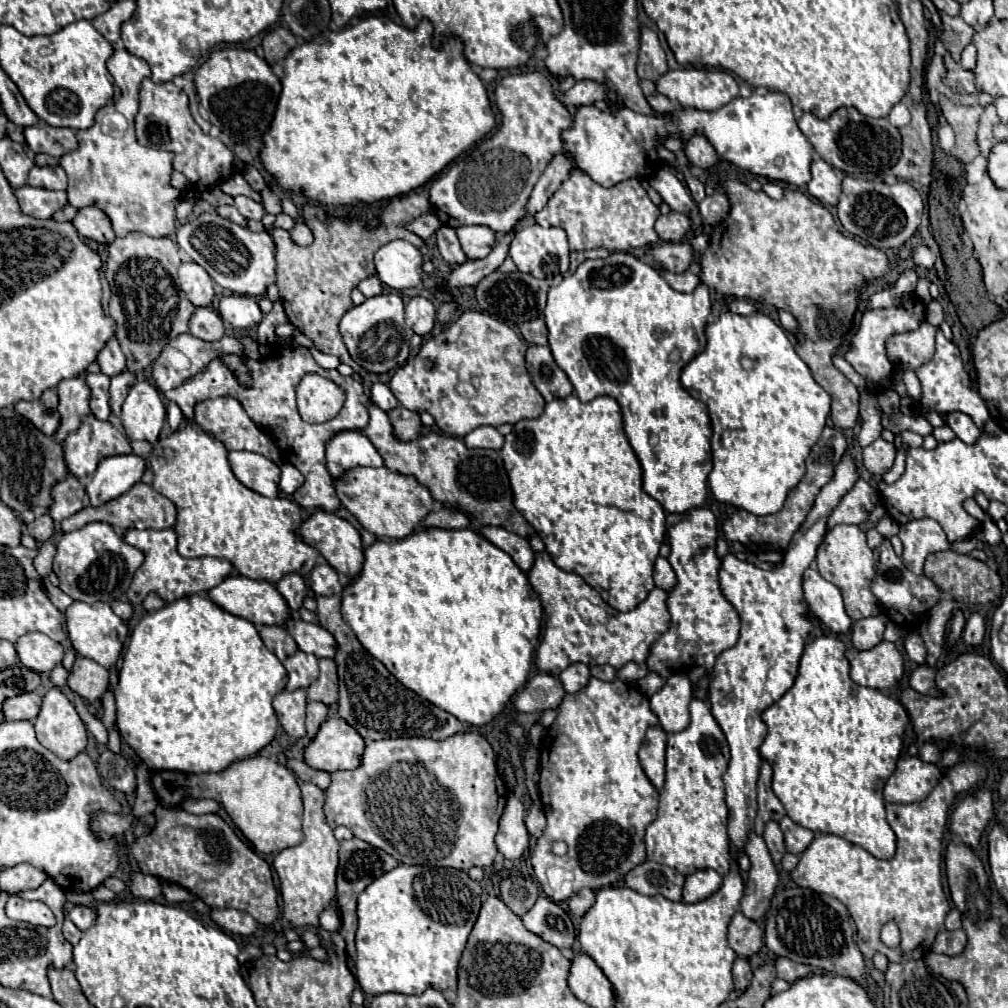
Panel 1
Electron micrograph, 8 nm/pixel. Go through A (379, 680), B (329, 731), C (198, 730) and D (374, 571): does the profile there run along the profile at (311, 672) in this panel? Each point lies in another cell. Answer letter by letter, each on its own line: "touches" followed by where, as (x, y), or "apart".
A: apart
B: apart
C: touches (285, 674)
D: apart

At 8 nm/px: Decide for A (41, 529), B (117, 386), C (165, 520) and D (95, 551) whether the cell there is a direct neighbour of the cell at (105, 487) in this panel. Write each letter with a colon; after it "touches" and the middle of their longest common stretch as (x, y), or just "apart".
A: apart
B: apart
C: touches (113, 498)
D: apart

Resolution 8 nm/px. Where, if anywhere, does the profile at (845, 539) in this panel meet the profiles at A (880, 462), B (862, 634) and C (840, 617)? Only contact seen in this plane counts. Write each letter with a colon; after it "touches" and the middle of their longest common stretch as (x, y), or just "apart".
A: apart
B: touches (868, 617)
C: touches (838, 590)

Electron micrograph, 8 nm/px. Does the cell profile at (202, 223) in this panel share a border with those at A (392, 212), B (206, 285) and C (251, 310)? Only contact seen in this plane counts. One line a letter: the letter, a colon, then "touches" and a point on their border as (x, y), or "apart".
A: touches (276, 264)
B: touches (204, 270)
C: touches (242, 294)

